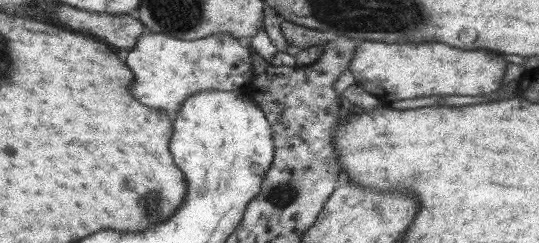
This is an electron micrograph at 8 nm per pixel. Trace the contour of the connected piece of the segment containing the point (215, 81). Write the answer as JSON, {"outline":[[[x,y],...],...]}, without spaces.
{"outline":[[[144,33],[138,37],[134,47],[128,51],[126,57],[128,65],[134,69],[134,81],[136,81],[136,97],[144,101],[144,105],[150,105],[158,110],[166,110],[173,118],[179,113],[192,94],[204,90],[228,90],[240,92],[248,81],[254,77],[252,72],[252,53],[244,41],[232,36],[232,34],[214,34],[197,40],[182,40],[162,33]]]}

